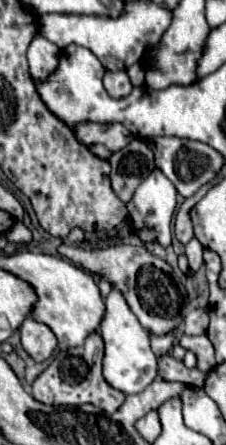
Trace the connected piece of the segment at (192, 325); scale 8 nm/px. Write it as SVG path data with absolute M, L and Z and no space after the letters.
M192 309L184 317L184 333L186 335L204 335L208 327L208 315L204 309Z

